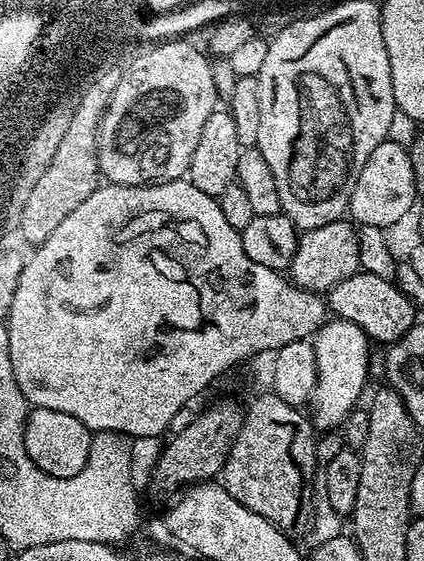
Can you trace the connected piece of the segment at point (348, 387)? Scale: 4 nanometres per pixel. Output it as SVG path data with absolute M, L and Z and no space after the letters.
M332 318L325 322L314 336L317 382L308 402L313 427L320 432L341 427L357 407L368 378L368 346L370 339L360 326L352 321Z

